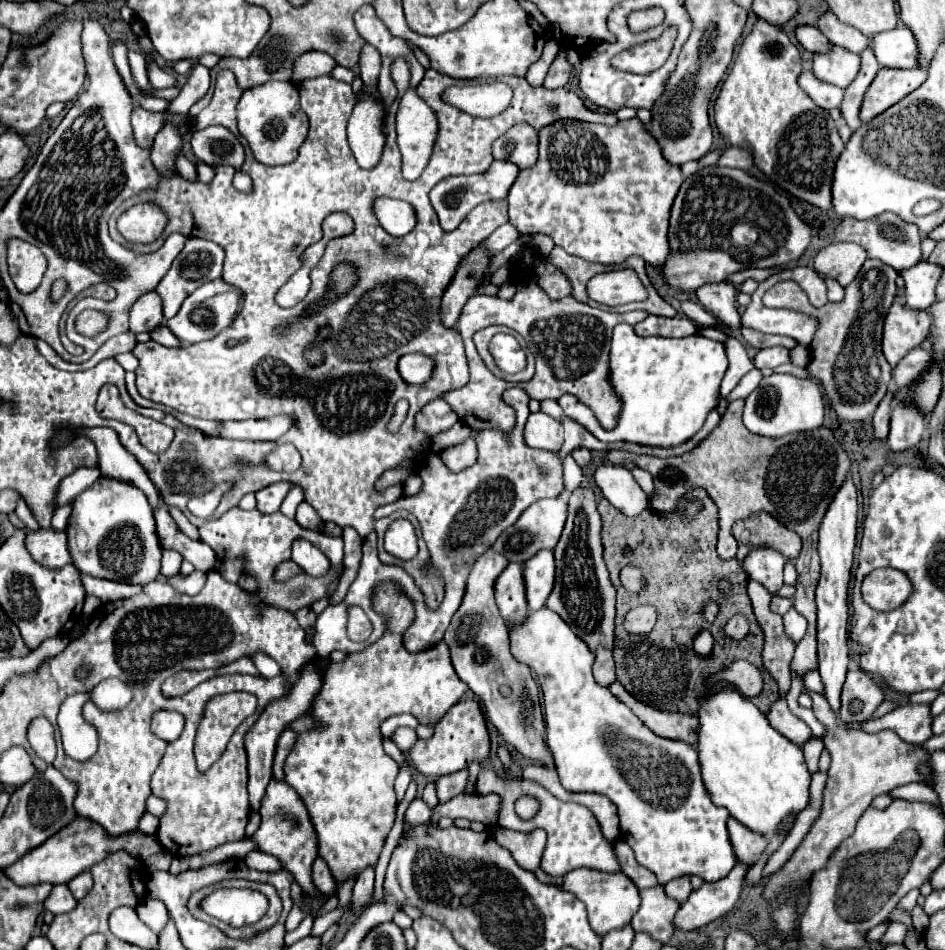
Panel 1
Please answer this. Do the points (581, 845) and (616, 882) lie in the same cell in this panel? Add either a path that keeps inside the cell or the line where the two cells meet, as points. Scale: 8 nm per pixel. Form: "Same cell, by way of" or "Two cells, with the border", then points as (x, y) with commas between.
Two cells, with the border (552, 876), (564, 875), (576, 868), (587, 868), (607, 873), (619, 871)

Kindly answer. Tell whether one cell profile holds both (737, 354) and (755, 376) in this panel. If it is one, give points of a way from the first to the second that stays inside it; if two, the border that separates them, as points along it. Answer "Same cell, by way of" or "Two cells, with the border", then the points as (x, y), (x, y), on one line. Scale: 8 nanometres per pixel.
Two cells, with the border (725, 400), (728, 394), (738, 386), (740, 380), (755, 367)

